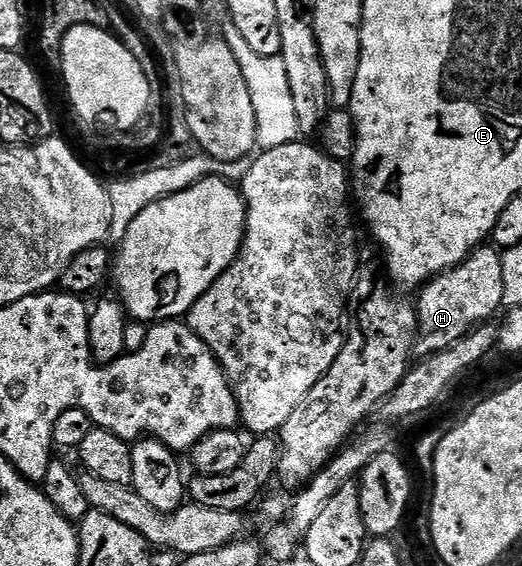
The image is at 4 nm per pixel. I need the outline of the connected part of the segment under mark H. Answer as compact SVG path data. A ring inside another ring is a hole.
M482 243L460 261L455 267L444 273L430 277L420 286L417 307L417 343L415 353L418 358L433 357L452 349L459 339L473 332L478 325L494 320L497 312L502 312L505 305L503 287L502 250L489 243Z

